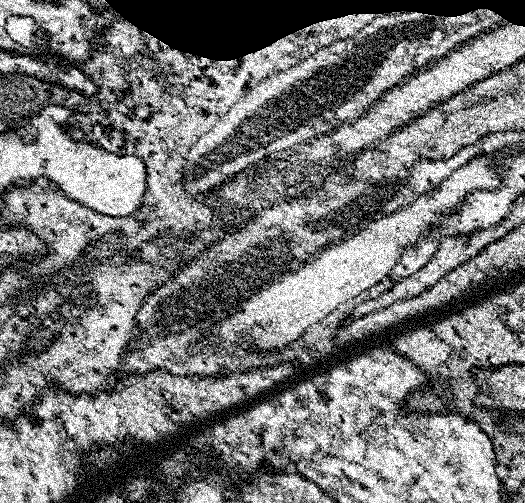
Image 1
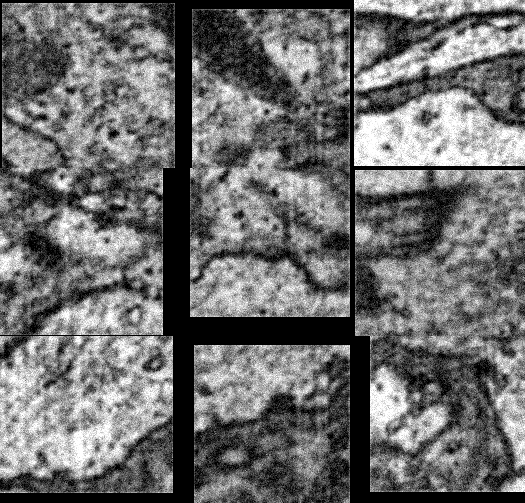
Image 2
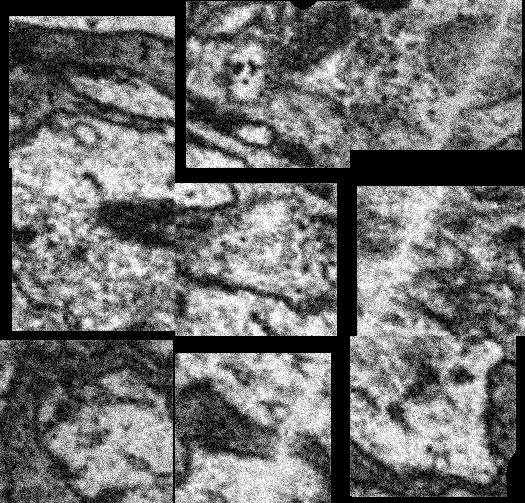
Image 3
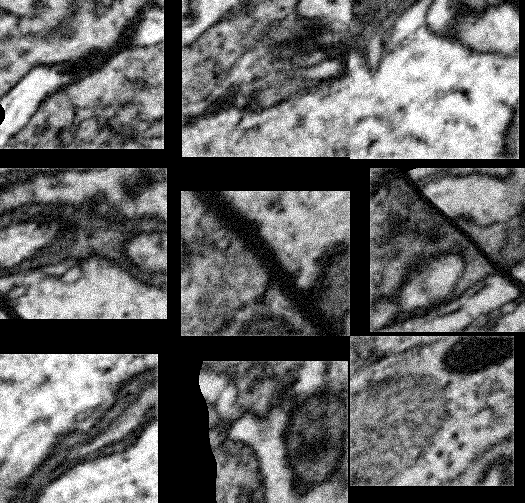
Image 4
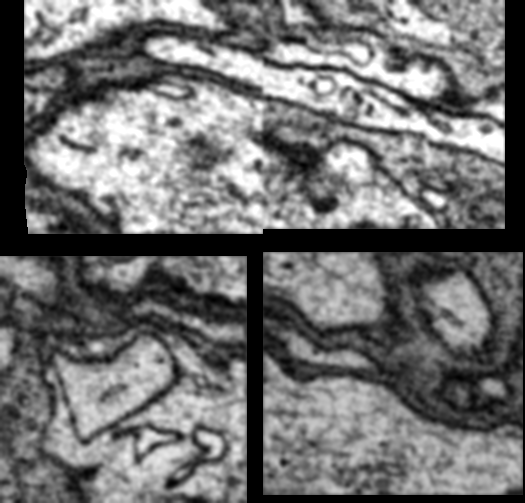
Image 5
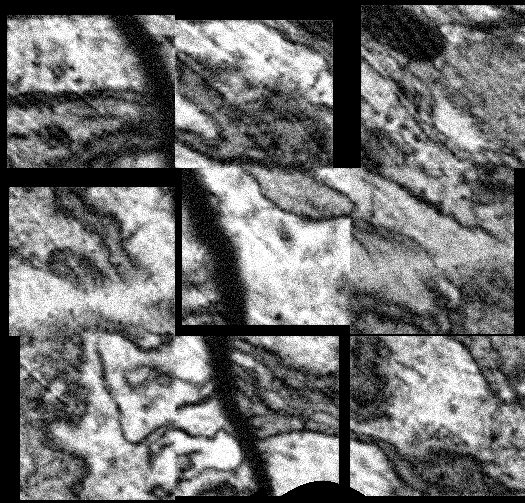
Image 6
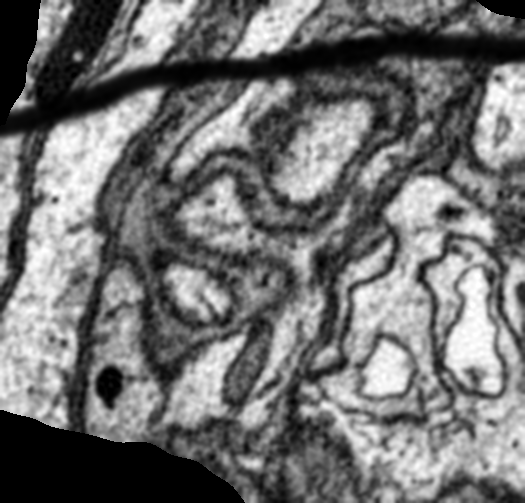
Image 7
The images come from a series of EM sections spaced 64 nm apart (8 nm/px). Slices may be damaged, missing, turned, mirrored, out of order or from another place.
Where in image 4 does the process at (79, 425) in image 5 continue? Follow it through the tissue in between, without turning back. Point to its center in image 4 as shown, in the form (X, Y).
(504, 26)

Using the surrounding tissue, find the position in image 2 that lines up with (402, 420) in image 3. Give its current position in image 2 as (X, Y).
(80, 416)

